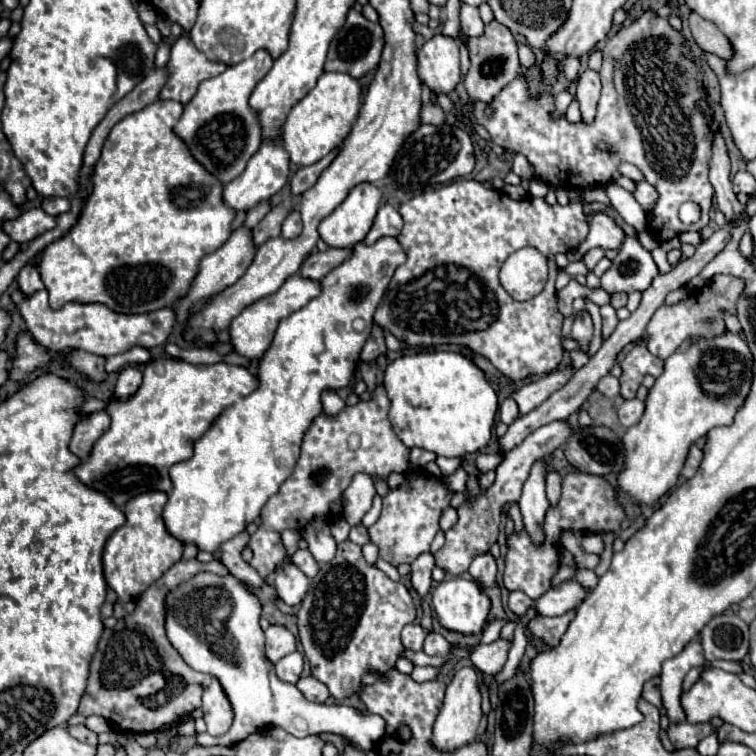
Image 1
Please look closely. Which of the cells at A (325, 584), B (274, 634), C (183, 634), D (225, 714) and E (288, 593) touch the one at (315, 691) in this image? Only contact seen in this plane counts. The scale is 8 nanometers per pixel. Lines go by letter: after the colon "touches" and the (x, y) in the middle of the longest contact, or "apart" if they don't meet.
A: touches (323, 683)
B: apart
C: touches (307, 698)
D: apart
E: apart

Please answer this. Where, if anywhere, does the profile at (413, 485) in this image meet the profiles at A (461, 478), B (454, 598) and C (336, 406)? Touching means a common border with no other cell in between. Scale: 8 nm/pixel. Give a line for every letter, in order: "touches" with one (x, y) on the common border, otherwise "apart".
A: touches (447, 485)
B: apart
C: apart

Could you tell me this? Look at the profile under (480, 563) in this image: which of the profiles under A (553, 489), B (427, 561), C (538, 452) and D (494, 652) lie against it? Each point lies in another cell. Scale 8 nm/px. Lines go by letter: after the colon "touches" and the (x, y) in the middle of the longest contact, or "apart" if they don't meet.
A: apart
B: apart
C: touches (473, 559)
D: apart

